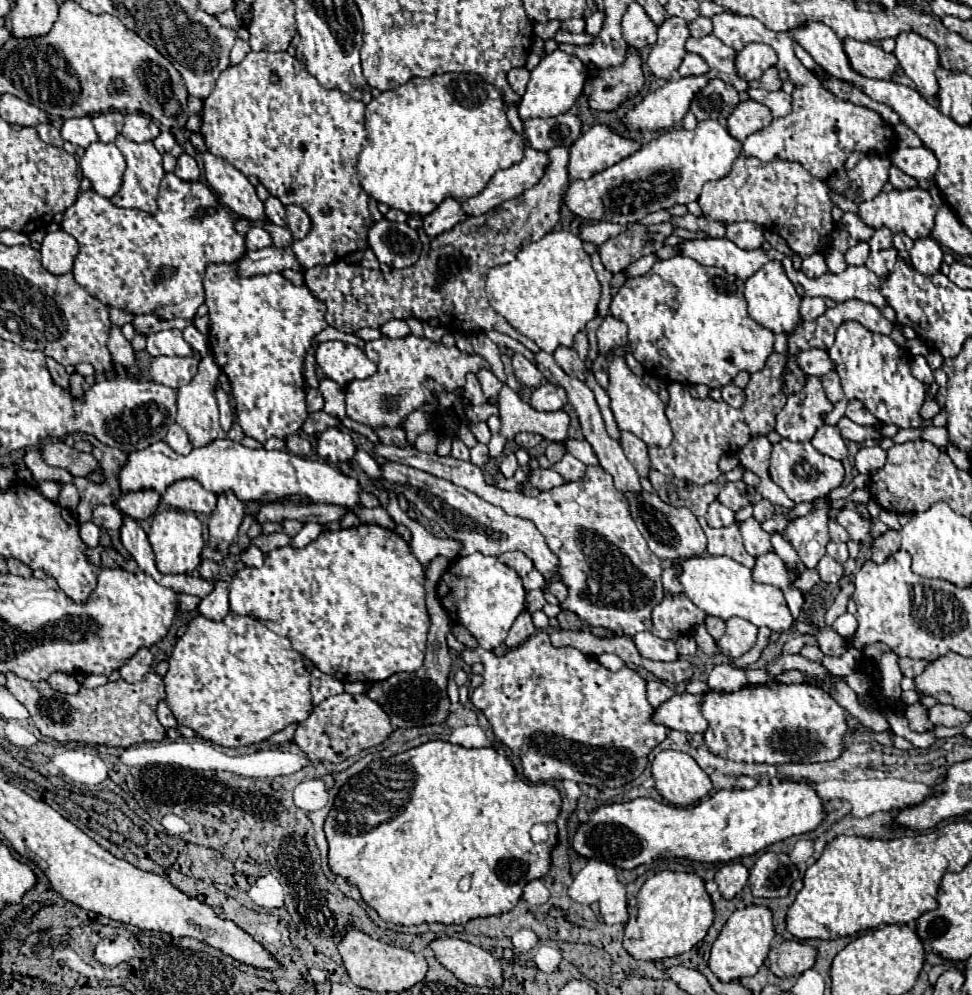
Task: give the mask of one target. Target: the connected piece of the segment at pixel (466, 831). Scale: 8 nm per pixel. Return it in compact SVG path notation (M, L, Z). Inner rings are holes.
M428 741L424 745L418 745L414 749L408 749L404 753L398 753L394 757L388 759L376 759L372 761L362 773L350 777L340 793L336 795L334 807L324 823L324 833L328 839L328 859L330 859L330 869L334 875L342 875L346 877L352 885L356 885L362 893L362 899L378 911L378 915L384 921L392 921L396 925L418 925L418 923L444 923L444 925L462 925L470 919L476 917L488 917L488 915L498 915L498 913L506 913L510 909L516 907L516 903L522 897L522 889L526 883L530 883L532 879L540 879L550 871L550 863L552 863L552 849L558 843L558 827L556 827L556 819L560 815L562 809L562 795L560 791L550 785L550 783L528 783L522 781L512 763L508 761L508 757L504 753L498 753L494 747L480 747L480 749L466 749L460 745L452 745L446 741ZM536 823L544 823L550 829L550 835L544 843L534 843L530 839L530 829ZM464 875L472 875L472 885L470 891L462 893L458 887L458 881Z

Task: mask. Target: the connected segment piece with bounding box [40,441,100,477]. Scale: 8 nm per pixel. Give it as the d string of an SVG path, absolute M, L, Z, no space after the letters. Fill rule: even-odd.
M64 441L42 445L40 451L48 465L68 469L74 477L86 477L86 471L94 471L94 467L100 467L92 453L82 453L74 447L68 447Z

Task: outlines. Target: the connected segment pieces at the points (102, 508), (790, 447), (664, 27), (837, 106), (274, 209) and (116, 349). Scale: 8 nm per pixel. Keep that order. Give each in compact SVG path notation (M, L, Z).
M98 505L92 513L92 523L108 531L118 531L122 527L122 515L114 505Z
M782 439L772 447L770 477L778 487L784 489L784 493L794 503L802 503L802 501L814 501L818 497L826 497L832 489L840 487L844 479L844 467L840 461L818 453L812 447L812 443L792 443L788 439Z
M680 17L666 19L658 29L658 41L648 55L648 65L656 77L670 79L672 71L680 67L686 55L686 41L690 37L688 23Z
M718 13L712 17L714 23L714 35L726 43L728 47L742 51L748 43L768 43L778 53L778 69L784 69L792 83L796 85L796 91L792 93L792 113L774 119L768 127L752 133L742 141L742 155L744 157L756 157L760 161L798 161L802 163L816 179L828 179L836 169L842 169L848 155L854 151L862 151L866 155L884 155L894 149L894 131L882 121L882 117L866 107L858 107L848 101L836 99L830 91L826 91L816 75L808 71L792 49L792 39L788 33L776 33L766 29L758 19L754 17L742 17L734 13Z
M268 197L266 203L264 203L264 207L266 207L266 217L268 217L274 225L286 227L286 209L284 209L284 205L282 205L276 197Z
M112 325L112 327L110 327L108 349L110 349L112 357L114 357L114 363L116 363L118 371L128 369L128 367L136 361L134 351L132 351L132 347L130 347L130 341L122 335L122 329L120 329L120 327L116 327L116 325Z

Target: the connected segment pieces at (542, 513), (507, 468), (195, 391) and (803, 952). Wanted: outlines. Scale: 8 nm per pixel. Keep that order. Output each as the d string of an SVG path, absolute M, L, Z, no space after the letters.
M378 443L374 447L376 455L402 463L440 479L452 481L496 507L502 507L508 515L518 515L534 521L538 531L546 537L548 547L560 559L560 579L568 587L568 599L560 603L562 609L576 613L592 627L606 627L614 633L634 637L640 631L650 631L652 609L664 599L662 593L662 561L658 567L658 557L648 549L644 537L634 525L628 501L614 487L608 471L598 465L588 465L586 475L580 481L554 487L550 491L540 491L538 495L500 491L484 481L482 469L474 463L458 461L452 457L420 453L416 447L398 447Z
M514 453L506 455L506 457L502 459L502 463L500 463L500 471L504 473L504 477L510 477L510 475L512 475L516 469L518 469L518 461L516 461L516 455L514 455Z
M206 355L200 361L196 377L188 385L184 385L176 391L176 403L178 403L176 423L186 429L194 447L204 447L222 435L222 429L218 423L218 403L216 403L216 395L214 395L214 387L218 387L218 375L220 375L220 367L216 365L212 355Z
M790 939L790 941L784 941L780 947L770 949L768 963L772 973L784 979L784 977L798 977L806 969L814 967L816 957L818 957L816 947L798 939Z

